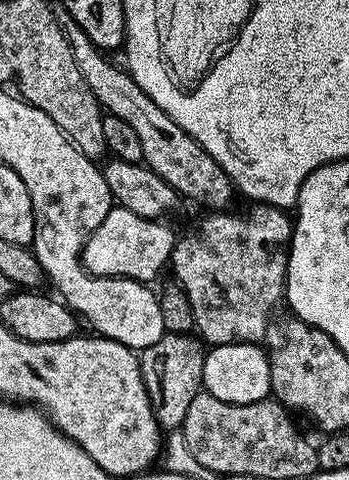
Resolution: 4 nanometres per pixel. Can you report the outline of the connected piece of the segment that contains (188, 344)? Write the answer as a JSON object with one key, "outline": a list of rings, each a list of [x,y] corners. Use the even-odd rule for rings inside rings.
{"outline":[[[164,332],[163,338],[153,343],[153,347],[139,353],[143,382],[160,430],[175,431],[182,426],[189,403],[193,403],[195,396],[203,389],[204,356],[204,342],[191,333]]]}

